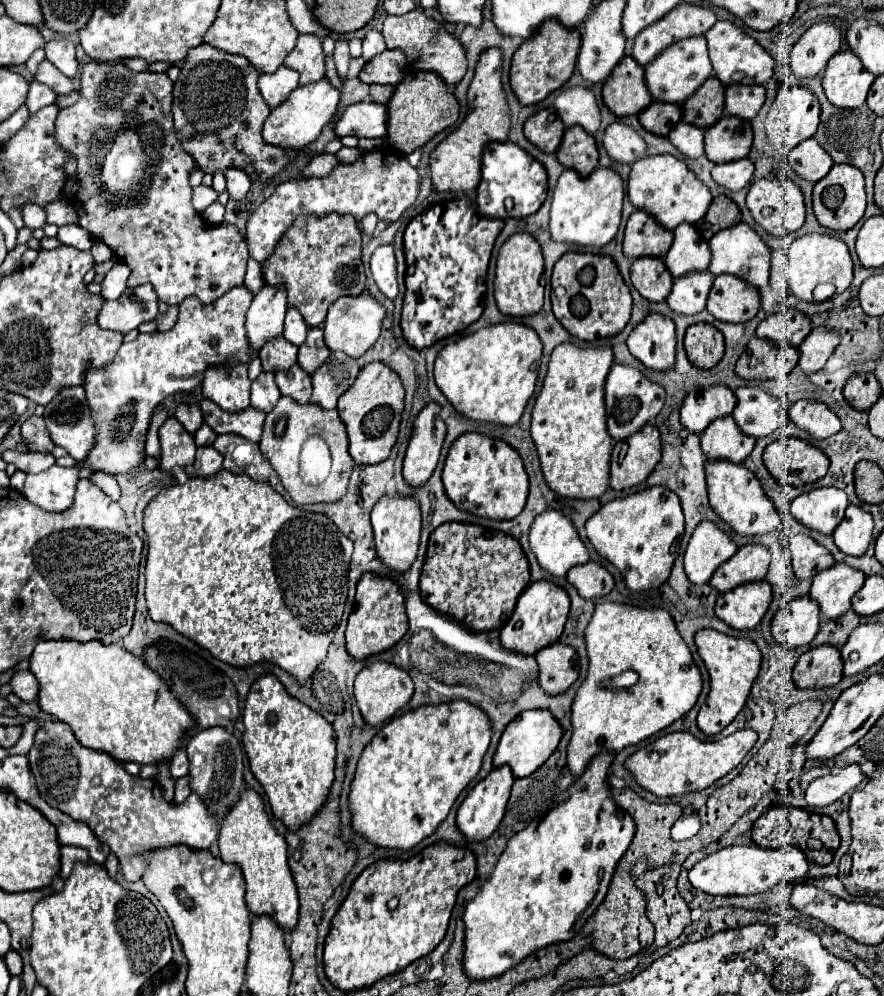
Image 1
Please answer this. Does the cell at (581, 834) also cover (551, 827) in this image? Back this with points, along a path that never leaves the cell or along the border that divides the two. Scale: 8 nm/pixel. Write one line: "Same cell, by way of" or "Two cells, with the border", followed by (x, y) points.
Same cell, by way of (560, 821)

